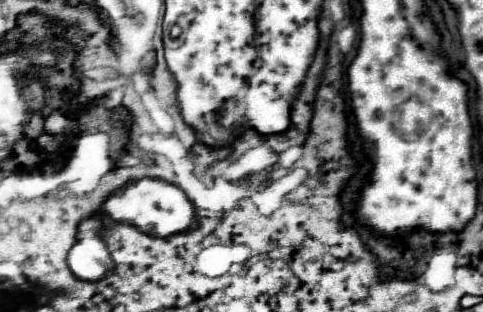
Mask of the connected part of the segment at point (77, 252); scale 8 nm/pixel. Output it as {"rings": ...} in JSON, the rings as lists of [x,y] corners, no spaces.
{"rings":[[[83,228],[77,244],[69,252],[69,268],[81,280],[99,280],[111,268],[109,254],[103,252],[103,240],[95,234],[95,230]]]}

